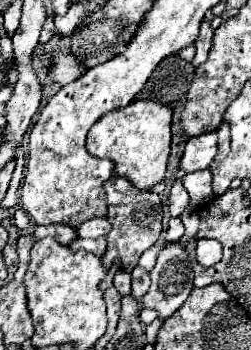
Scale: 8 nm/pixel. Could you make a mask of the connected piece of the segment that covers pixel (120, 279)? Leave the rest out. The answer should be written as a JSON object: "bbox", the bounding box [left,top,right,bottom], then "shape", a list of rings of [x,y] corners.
{"bbox":[114,271,130,295],"shape":[[[118,271],[118,273],[114,275],[114,287],[118,289],[118,293],[120,293],[120,295],[130,293],[130,273]]]}

